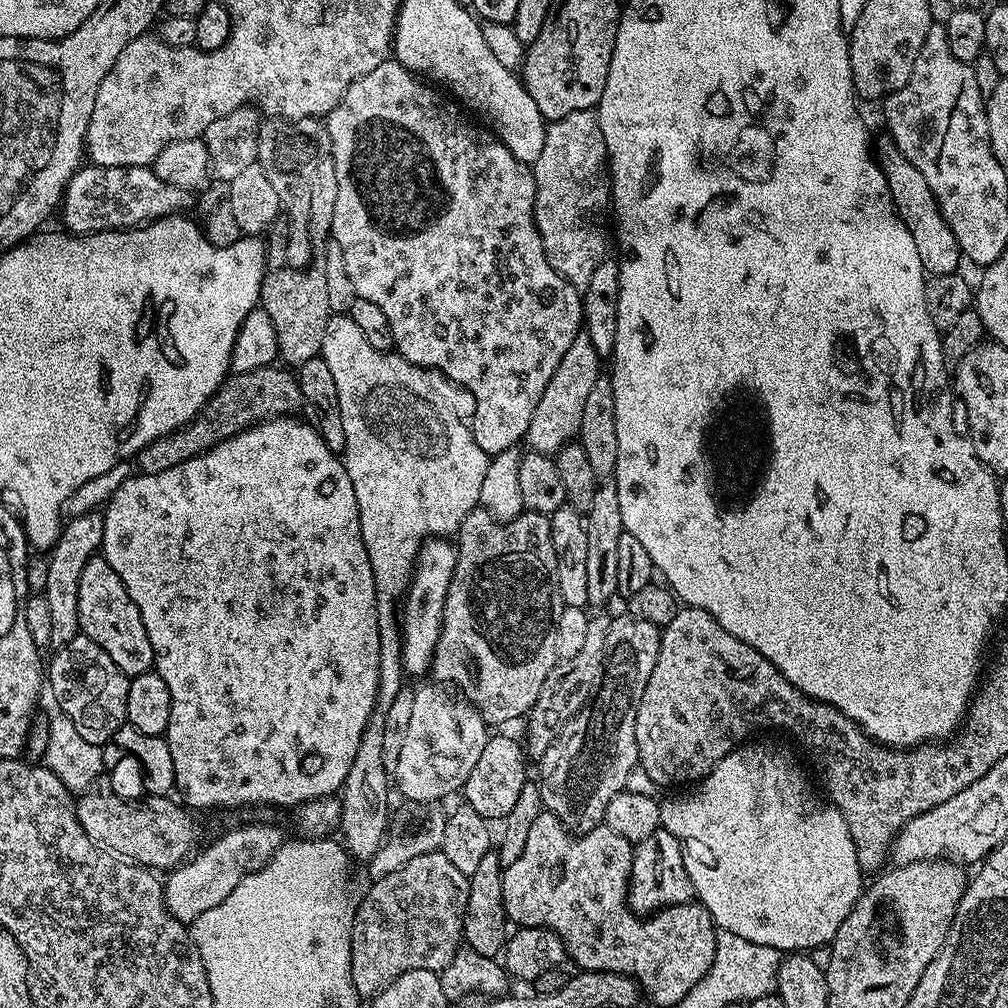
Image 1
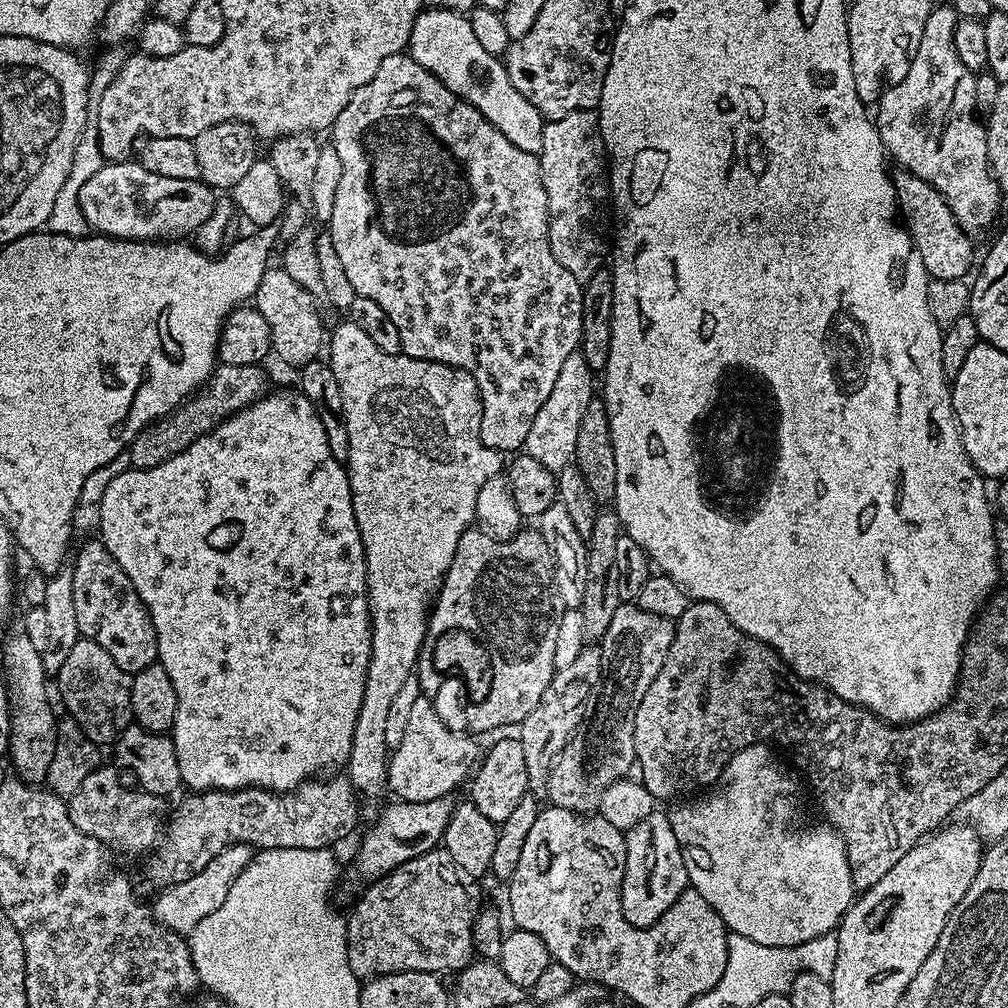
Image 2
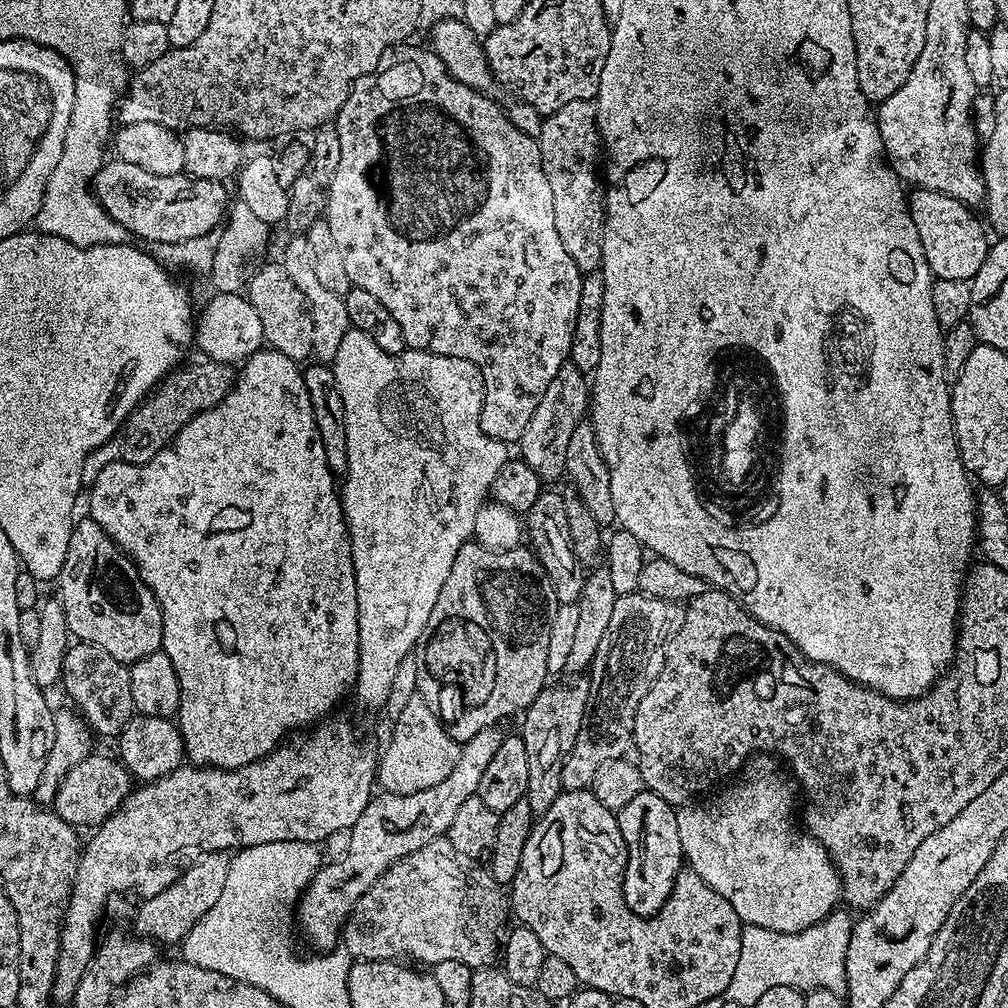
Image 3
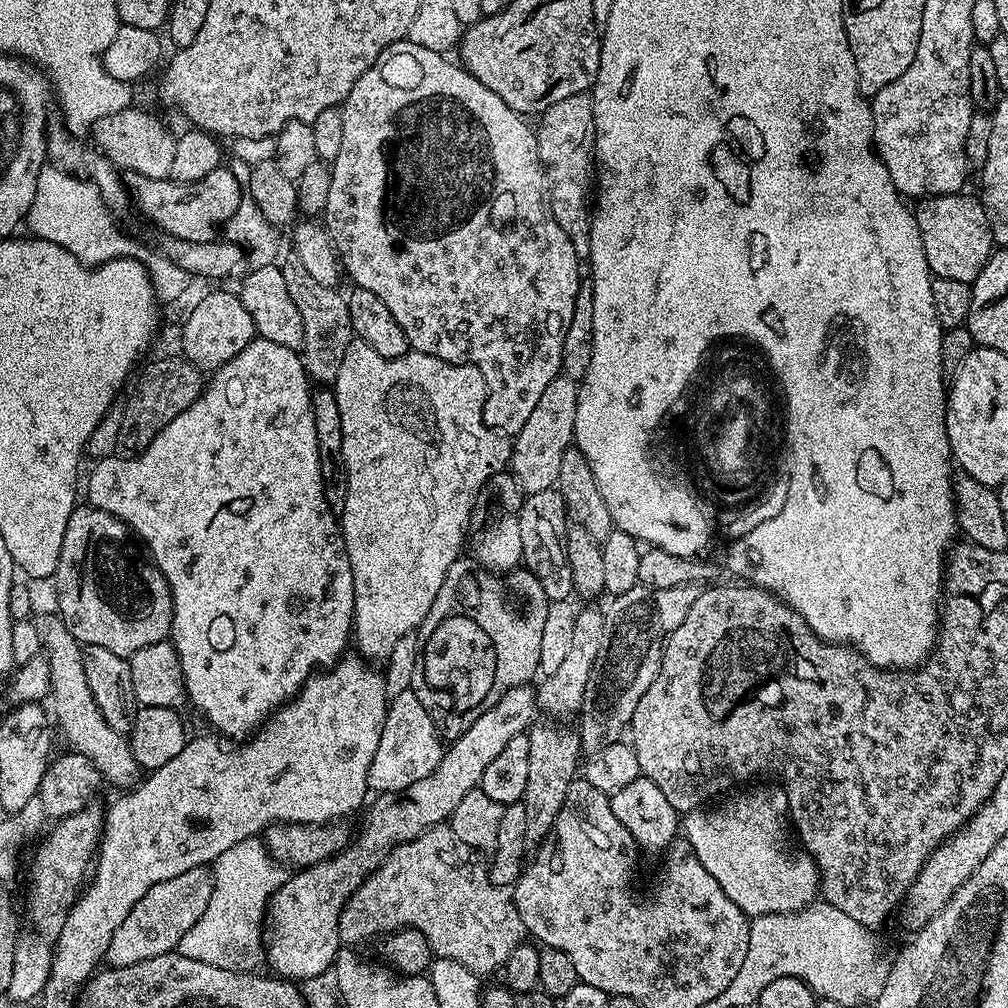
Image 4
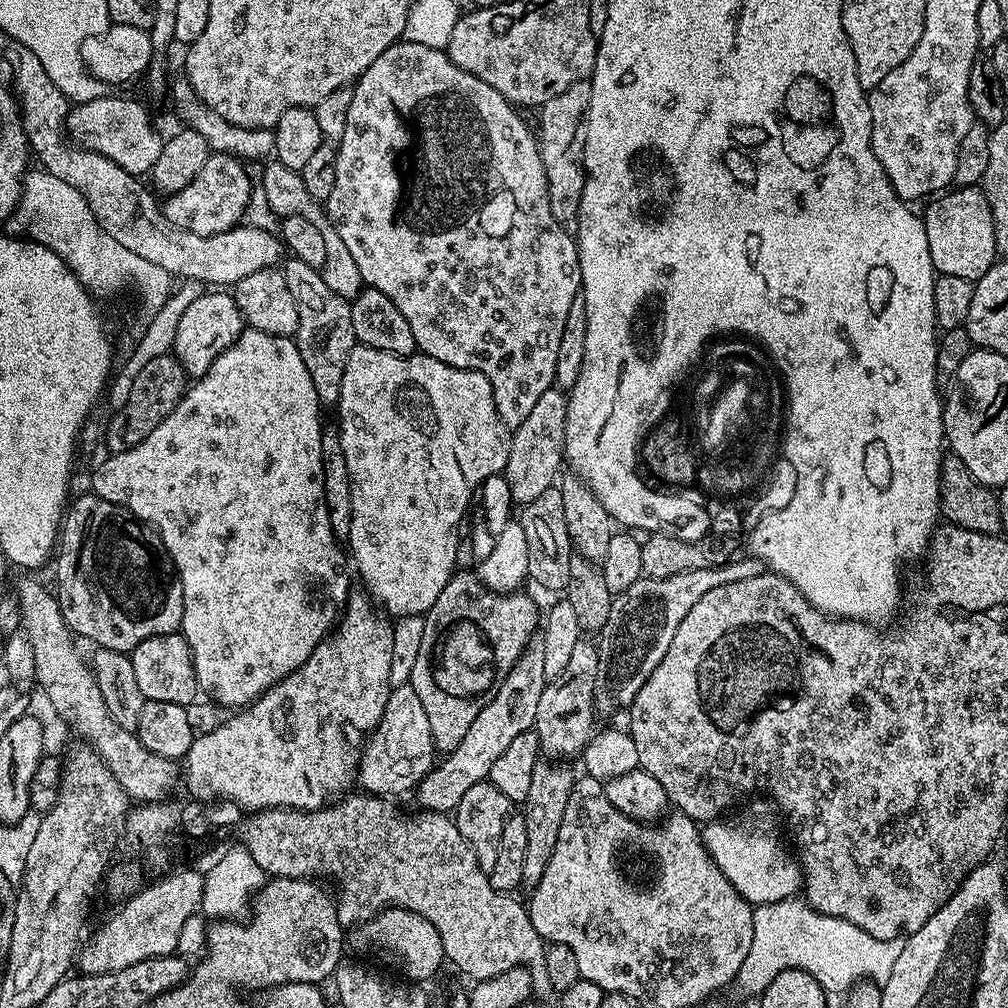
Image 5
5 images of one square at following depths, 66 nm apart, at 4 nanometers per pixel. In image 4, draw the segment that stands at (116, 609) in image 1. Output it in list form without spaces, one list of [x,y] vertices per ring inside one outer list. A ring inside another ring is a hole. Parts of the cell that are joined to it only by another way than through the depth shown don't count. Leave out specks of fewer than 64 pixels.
[[[77,506],[72,511],[66,522],[66,535],[62,538],[62,554],[58,554],[54,583],[56,604],[60,607],[58,615],[82,646],[106,646],[106,650],[127,658],[142,650],[142,646],[154,646],[154,642],[169,639],[172,630],[170,586],[138,543],[132,529],[117,516],[91,506]]]

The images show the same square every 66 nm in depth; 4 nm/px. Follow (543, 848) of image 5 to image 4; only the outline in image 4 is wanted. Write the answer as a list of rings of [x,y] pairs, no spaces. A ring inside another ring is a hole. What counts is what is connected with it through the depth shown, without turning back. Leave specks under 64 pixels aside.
[[[556,722],[540,723],[533,723],[526,733],[530,742],[530,774],[526,777],[522,803],[526,806],[526,838],[532,846],[547,836],[549,839],[556,827],[556,816],[562,810],[562,802],[566,802],[566,790],[582,764],[579,731],[559,728]]]

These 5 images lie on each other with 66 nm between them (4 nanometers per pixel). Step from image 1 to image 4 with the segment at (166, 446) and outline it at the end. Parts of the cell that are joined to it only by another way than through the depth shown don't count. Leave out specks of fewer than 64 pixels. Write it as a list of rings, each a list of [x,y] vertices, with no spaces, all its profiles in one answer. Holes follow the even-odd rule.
[[[183,355],[156,358],[148,372],[141,374],[124,408],[124,421],[120,424],[120,444],[124,448],[121,449],[143,450],[163,428],[170,426],[204,391],[206,380],[200,376],[203,376],[201,369]]]

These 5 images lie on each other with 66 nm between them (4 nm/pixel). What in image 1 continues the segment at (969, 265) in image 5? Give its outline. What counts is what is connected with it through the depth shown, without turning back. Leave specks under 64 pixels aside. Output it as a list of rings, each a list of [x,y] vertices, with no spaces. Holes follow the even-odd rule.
[[[887,134],[875,137],[874,152],[878,157],[882,174],[890,186],[890,198],[894,202],[897,214],[900,215],[901,222],[910,232],[910,238],[914,240],[914,250],[918,250],[918,258],[925,273],[928,276],[937,276],[956,272],[959,264],[962,264],[962,253],[950,226],[940,212],[940,207],[936,204],[936,199],[932,197],[932,191],[926,186],[926,178],[918,174],[915,166],[903,156],[891,136]]]

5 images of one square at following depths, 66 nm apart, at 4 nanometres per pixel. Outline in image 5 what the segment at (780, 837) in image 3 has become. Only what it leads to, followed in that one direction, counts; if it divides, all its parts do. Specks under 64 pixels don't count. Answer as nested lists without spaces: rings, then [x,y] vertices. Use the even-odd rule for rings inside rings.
[[[756,804],[749,816],[740,816],[733,824],[708,822],[702,828],[704,844],[718,870],[726,874],[734,890],[738,890],[738,894],[753,906],[791,900],[802,888],[800,865],[795,855],[780,845],[777,813],[773,812],[767,812],[762,805]]]

